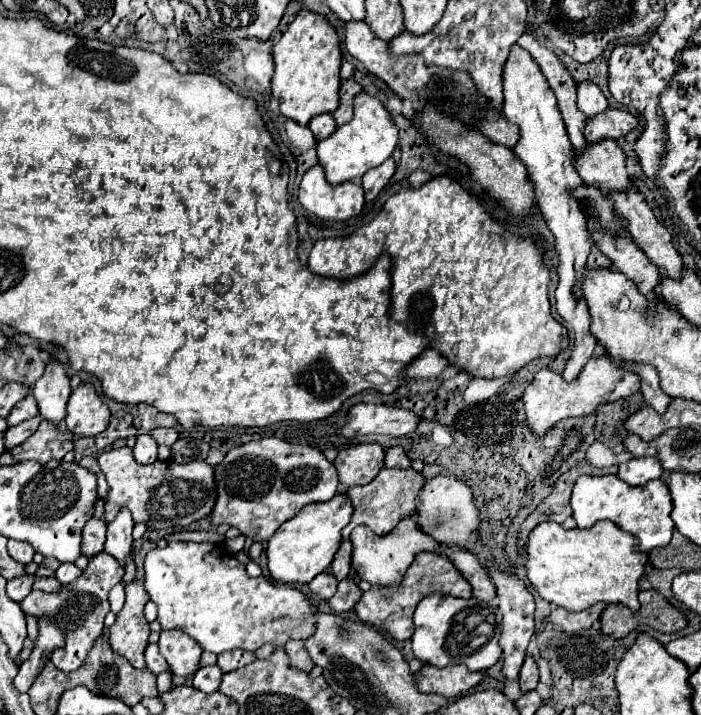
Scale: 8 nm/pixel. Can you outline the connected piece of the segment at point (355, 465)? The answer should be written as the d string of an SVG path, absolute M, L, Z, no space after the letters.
M363 443L341 449L333 461L339 473L339 481L345 487L367 485L381 471L383 455L383 447L377 443Z

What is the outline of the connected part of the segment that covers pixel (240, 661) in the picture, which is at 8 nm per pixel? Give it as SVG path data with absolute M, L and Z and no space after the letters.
M233 649L233 651L221 653L221 655L217 657L217 665L221 667L223 673L229 673L229 671L233 671L233 669L237 669L237 667L243 667L243 665L247 665L247 663L251 663L251 661L255 661L255 655L243 651L243 649Z

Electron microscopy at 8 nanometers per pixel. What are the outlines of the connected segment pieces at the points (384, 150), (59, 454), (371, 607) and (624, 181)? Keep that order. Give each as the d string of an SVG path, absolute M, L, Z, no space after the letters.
M361 93L355 97L355 115L349 123L341 125L331 133L331 137L317 143L317 159L325 171L329 185L341 185L345 181L359 181L369 169L381 165L391 157L397 145L397 127L391 121L391 115L385 111L381 101Z
M41 421L39 429L23 445L9 449L9 453L17 461L31 459L31 461L39 461L41 465L45 465L51 459L63 459L71 449L73 449L71 435L61 435L61 431L55 425Z
M419 553L397 587L371 587L367 593L363 593L363 597L355 605L355 613L363 623L385 631L395 641L403 643L403 641L409 641L413 635L415 607L419 605L421 599L433 593L445 593L445 595L455 595L461 599L471 599L471 585L463 579L463 575L455 569L455 565L445 555Z
M601 141L589 145L577 155L577 171L583 183L607 191L629 193L633 183L625 169L625 153L615 141Z

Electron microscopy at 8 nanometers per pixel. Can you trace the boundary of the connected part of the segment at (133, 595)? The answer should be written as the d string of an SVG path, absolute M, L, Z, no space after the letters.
M133 581L125 587L127 599L123 609L117 613L115 625L109 629L109 645L115 653L123 655L133 667L145 667L143 651L149 637L149 623L143 615L143 607L149 601L143 581Z

